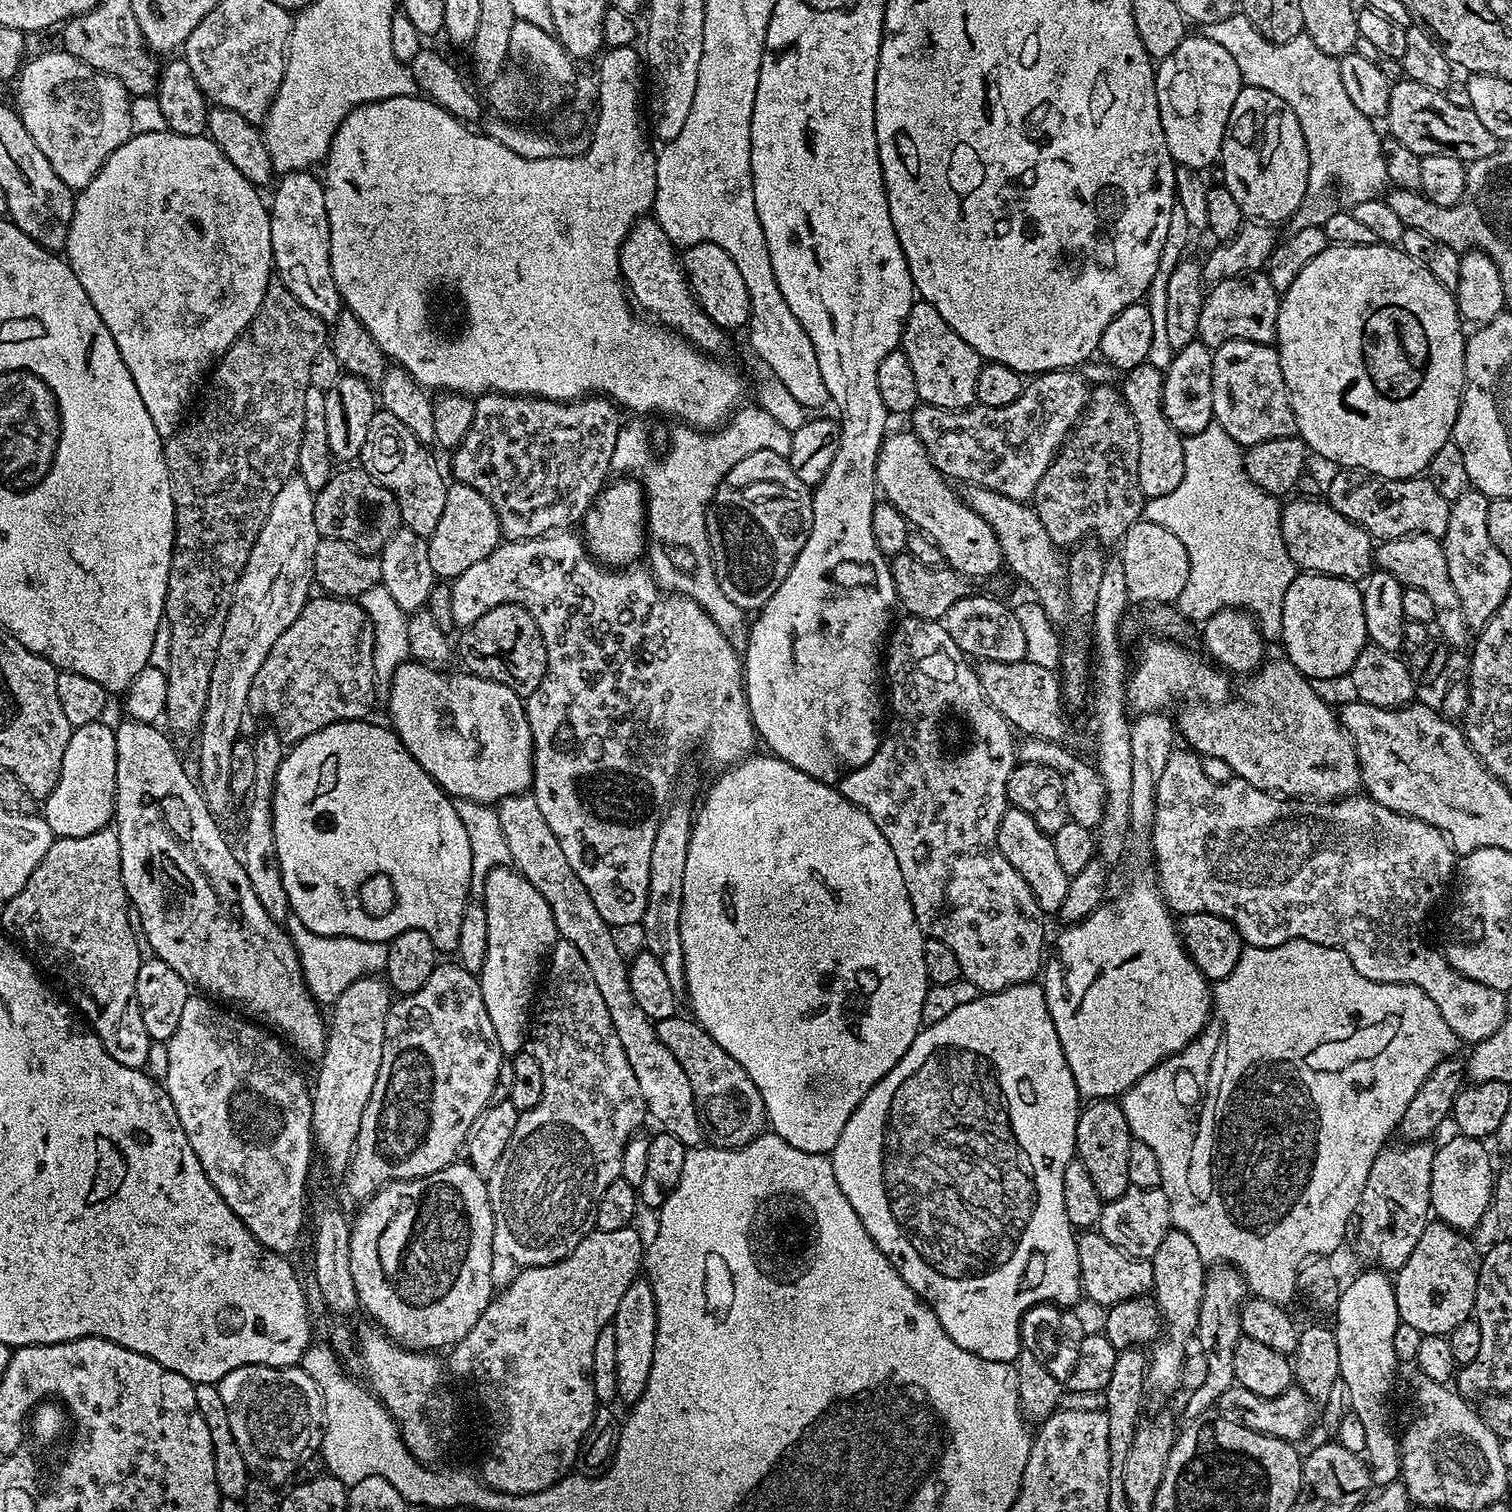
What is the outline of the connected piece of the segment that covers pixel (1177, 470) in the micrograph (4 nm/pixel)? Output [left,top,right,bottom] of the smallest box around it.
[1120,360,1185,499]

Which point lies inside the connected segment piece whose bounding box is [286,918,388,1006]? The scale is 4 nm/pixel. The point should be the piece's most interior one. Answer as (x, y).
(330, 963)

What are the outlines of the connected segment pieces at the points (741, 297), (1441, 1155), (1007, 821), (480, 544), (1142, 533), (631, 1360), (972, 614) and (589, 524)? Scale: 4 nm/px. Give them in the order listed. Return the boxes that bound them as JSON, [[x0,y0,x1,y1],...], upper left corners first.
[[682,244,752,329],[1430,1135,1494,1230],[996,806,1070,914],[427,482,502,578],[1120,519,1190,604],[611,1278,658,1406],[942,594,1030,664],[582,478,646,566]]

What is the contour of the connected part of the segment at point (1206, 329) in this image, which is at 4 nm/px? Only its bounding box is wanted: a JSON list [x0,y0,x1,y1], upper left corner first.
[1198,271,1281,349]

